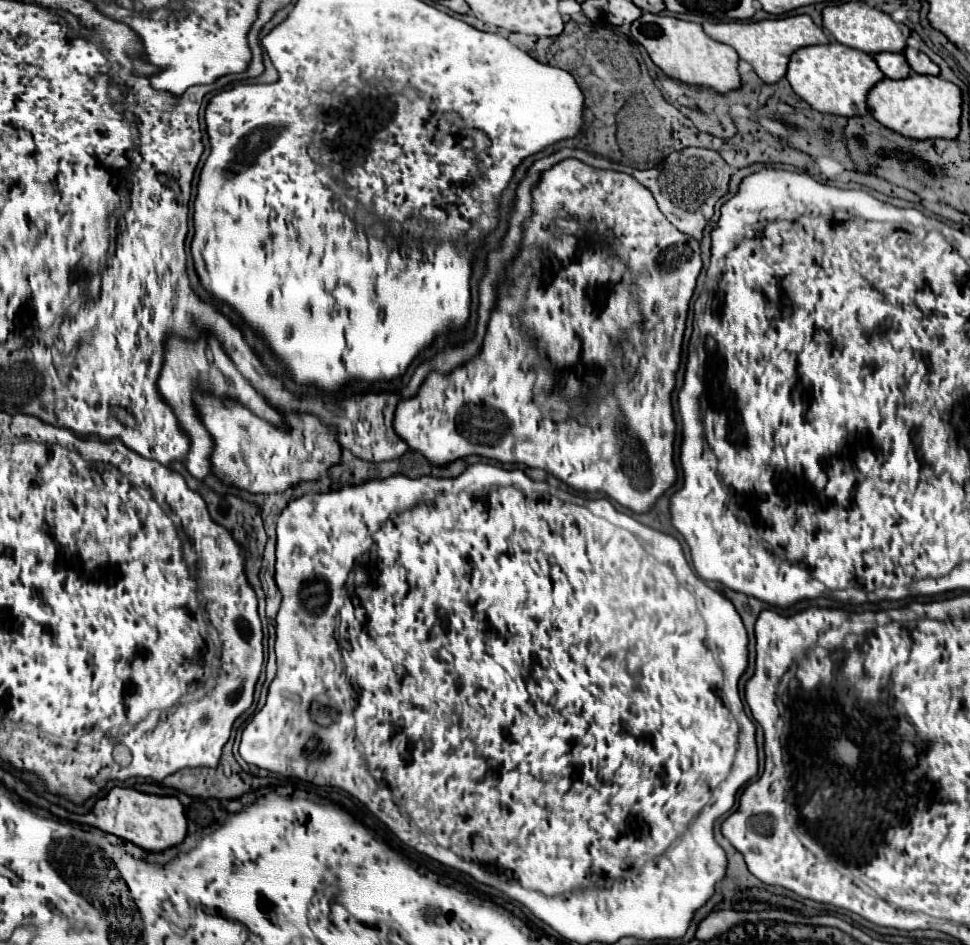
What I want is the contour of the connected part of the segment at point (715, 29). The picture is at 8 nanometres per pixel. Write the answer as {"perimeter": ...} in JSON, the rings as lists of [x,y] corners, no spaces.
{"perimeter":[[[787,16],[787,18],[763,20],[763,22],[727,22],[727,24],[705,22],[703,30],[709,38],[735,48],[739,52],[739,58],[749,62],[757,72],[757,76],[767,84],[775,84],[785,76],[789,58],[795,50],[813,44],[829,44],[829,38],[823,34],[819,26],[813,24],[811,16]]]}

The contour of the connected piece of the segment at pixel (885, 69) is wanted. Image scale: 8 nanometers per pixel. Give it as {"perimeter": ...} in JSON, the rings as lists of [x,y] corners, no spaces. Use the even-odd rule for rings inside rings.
{"perimeter":[[[881,52],[875,56],[881,72],[891,78],[891,80],[903,80],[911,74],[911,66],[907,64],[903,54],[891,54],[891,52]]]}

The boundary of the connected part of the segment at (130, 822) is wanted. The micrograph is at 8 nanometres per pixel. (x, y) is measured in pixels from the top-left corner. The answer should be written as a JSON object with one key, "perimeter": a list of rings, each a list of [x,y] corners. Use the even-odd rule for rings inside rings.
{"perimeter":[[[113,788],[109,796],[95,802],[95,808],[85,816],[85,824],[133,842],[147,852],[163,852],[171,846],[177,846],[187,834],[185,810],[177,798],[143,794],[133,788]]]}

